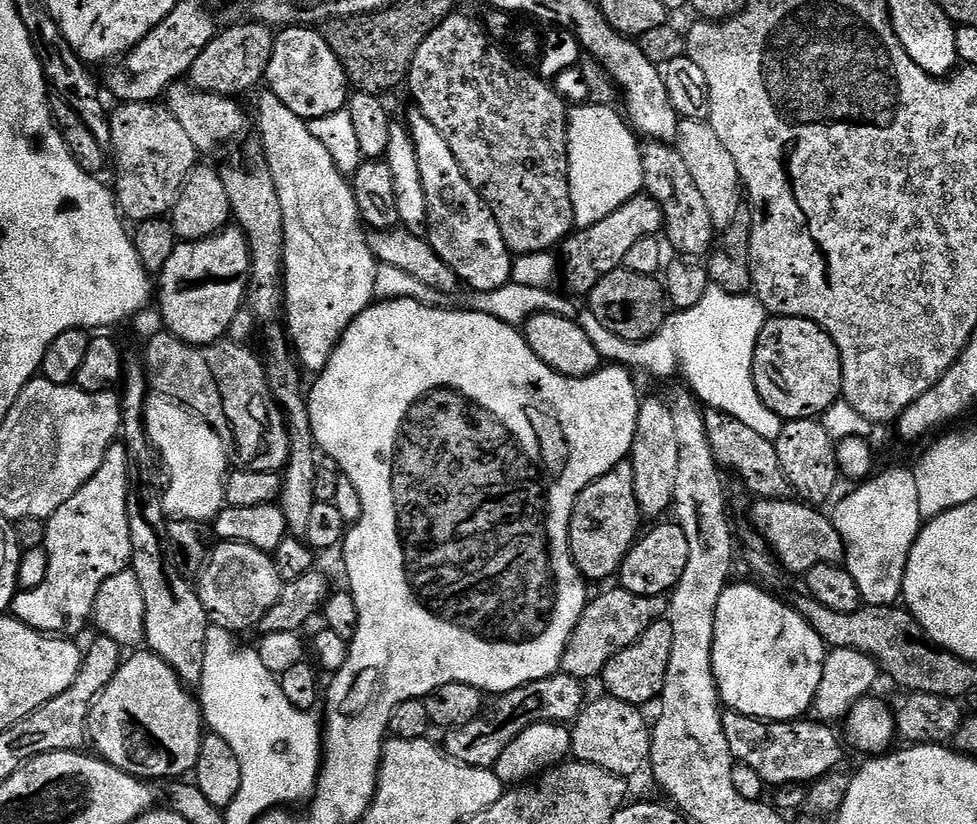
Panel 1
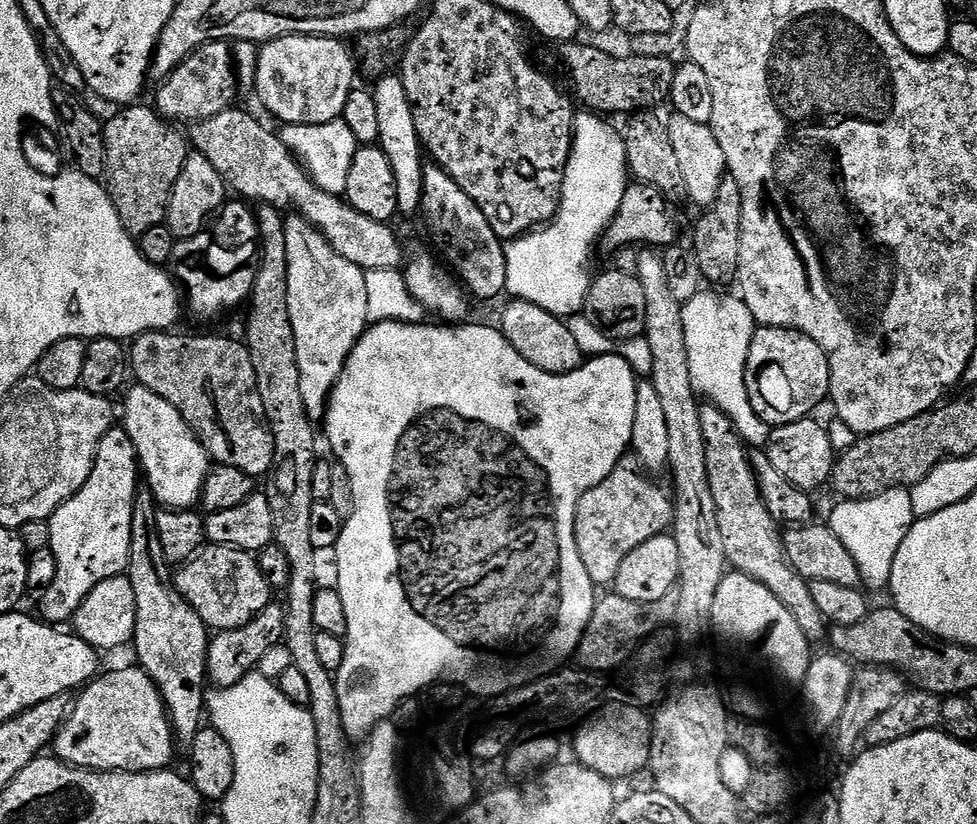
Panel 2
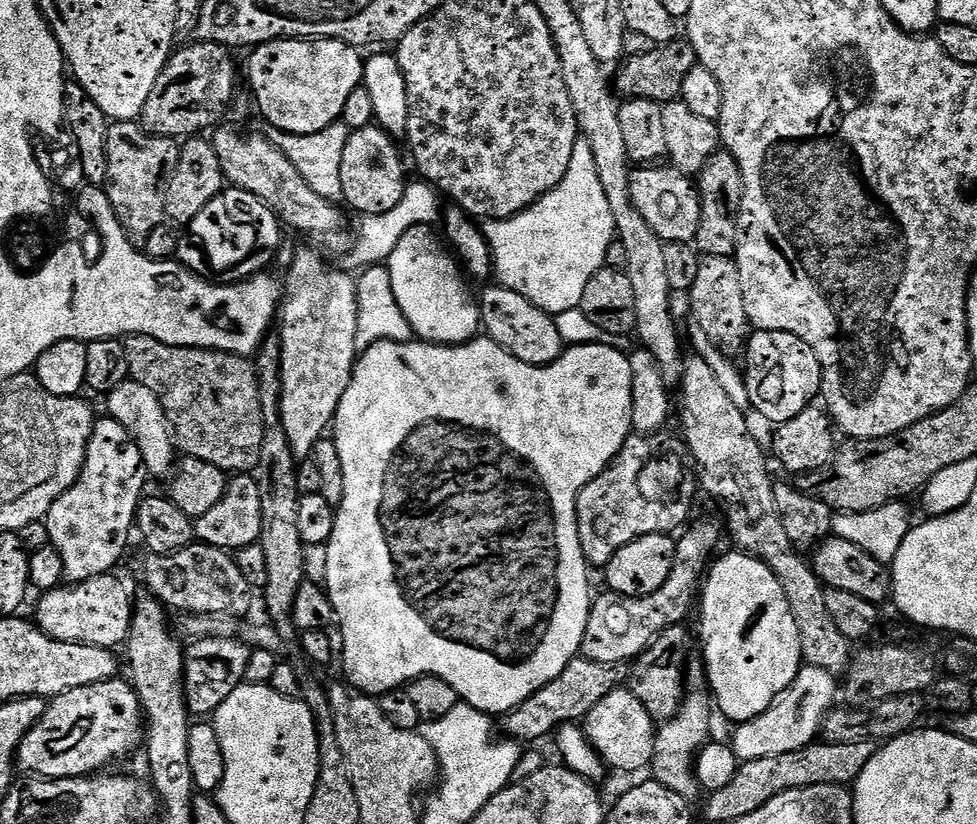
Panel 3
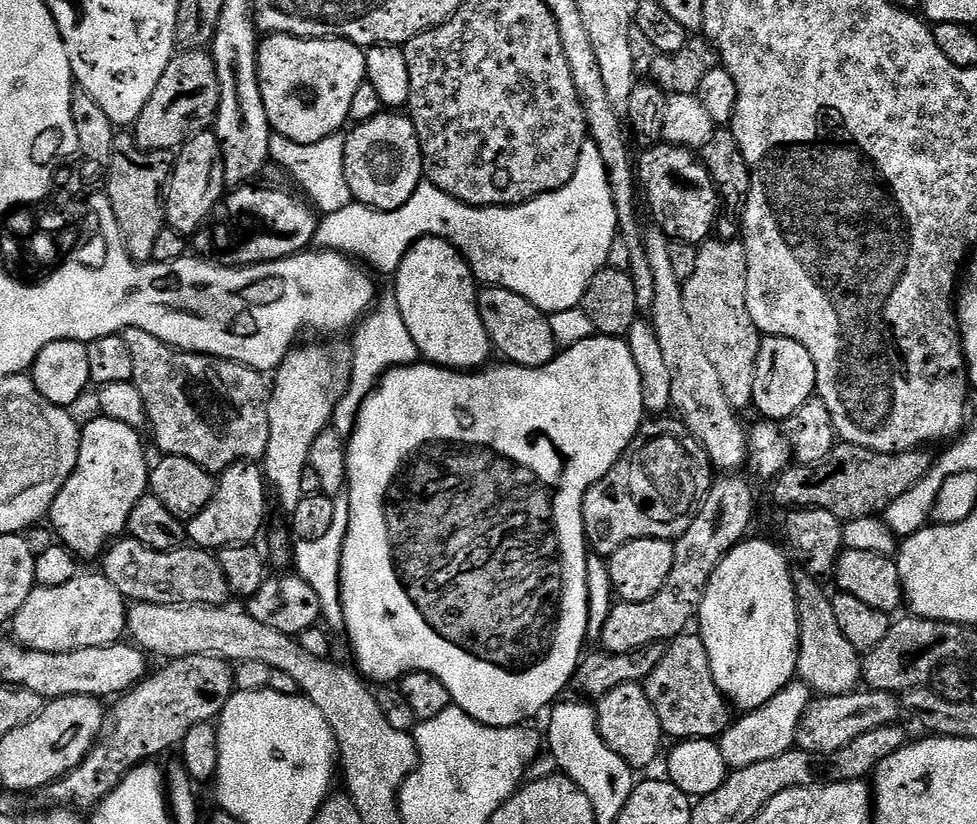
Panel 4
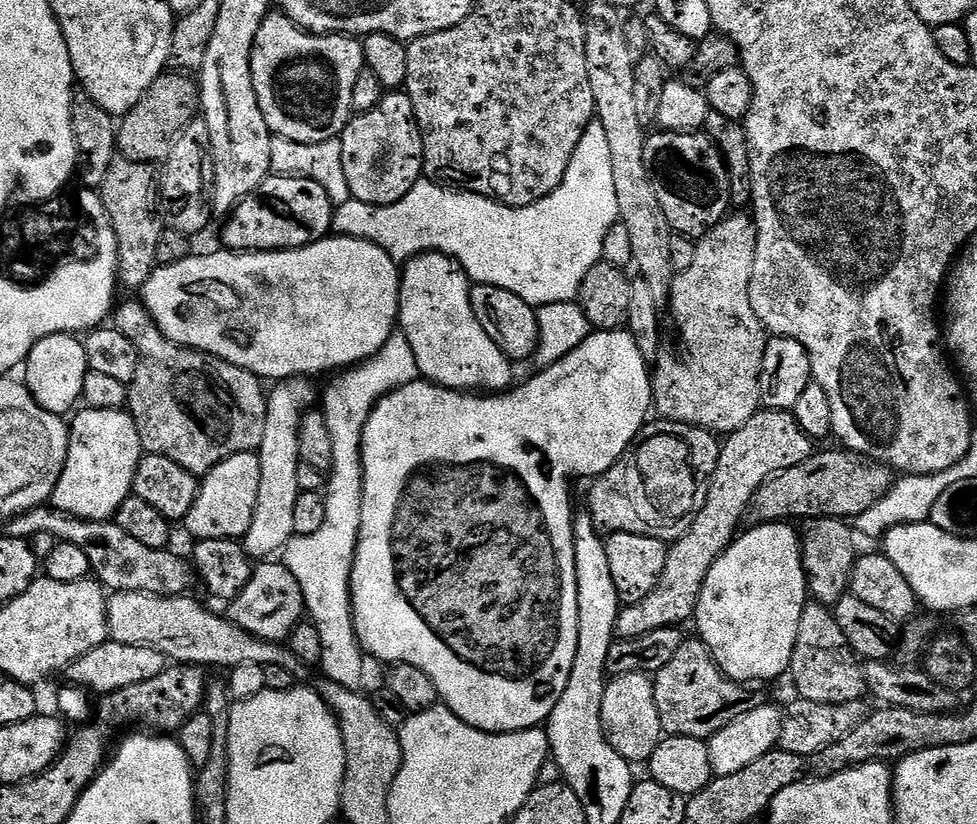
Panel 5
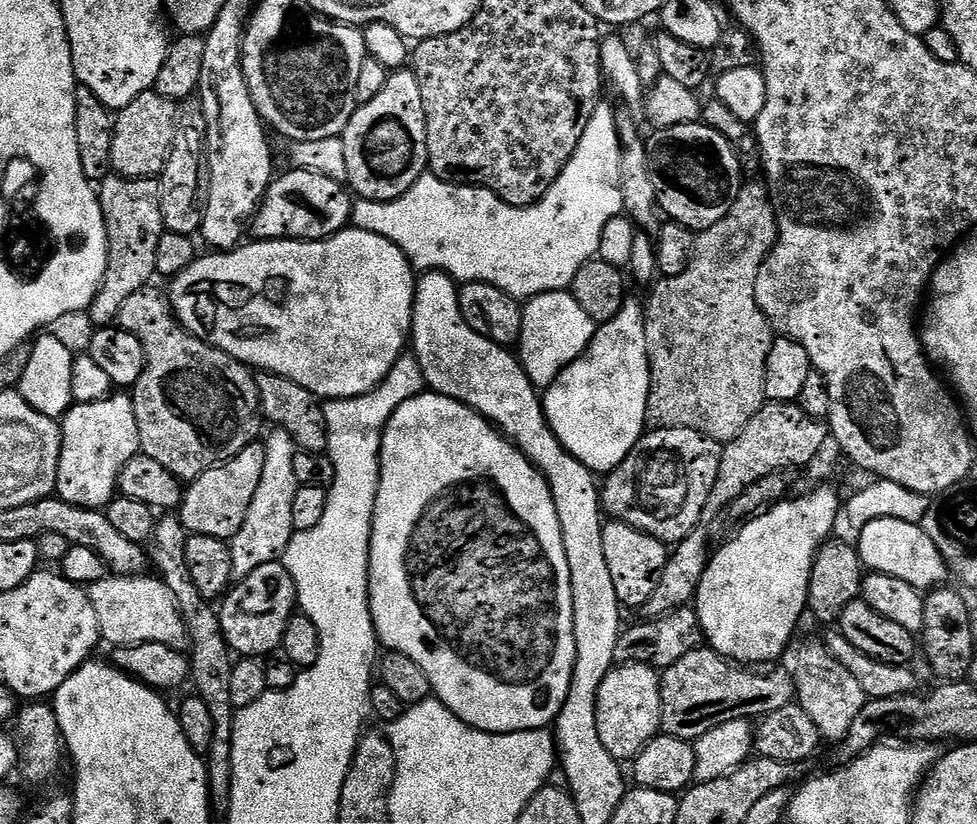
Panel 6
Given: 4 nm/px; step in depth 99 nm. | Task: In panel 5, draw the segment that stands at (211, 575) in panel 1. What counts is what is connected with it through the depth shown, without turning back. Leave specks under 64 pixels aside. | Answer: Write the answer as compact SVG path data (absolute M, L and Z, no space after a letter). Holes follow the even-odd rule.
M41 506L23 512L12 520L3 521L3 535L15 540L31 541L38 534L54 534L61 544L73 544L90 558L95 579L107 586L113 593L149 592L159 596L183 596L194 582L194 568L187 559L175 556L172 550L151 548L126 534L112 520L83 520L77 516L67 516L62 510L51 506Z

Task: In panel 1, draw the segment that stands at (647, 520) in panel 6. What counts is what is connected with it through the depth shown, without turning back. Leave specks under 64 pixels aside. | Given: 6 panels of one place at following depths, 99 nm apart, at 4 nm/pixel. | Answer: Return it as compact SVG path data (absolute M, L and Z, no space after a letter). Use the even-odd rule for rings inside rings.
M631 463L614 466L602 474L602 478L590 482L582 494L578 494L570 514L568 545L572 551L572 560L585 581L608 580L611 576L613 579L619 573L620 563L638 539L640 523L642 517L638 498L634 494L634 470Z

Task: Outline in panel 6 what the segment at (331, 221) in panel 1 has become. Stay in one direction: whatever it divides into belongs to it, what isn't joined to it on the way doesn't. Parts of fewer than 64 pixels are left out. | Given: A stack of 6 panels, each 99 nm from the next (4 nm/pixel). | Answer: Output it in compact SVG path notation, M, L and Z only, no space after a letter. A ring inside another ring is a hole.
M276 428L263 441L266 450L266 467L262 469L262 478L258 482L258 490L254 494L254 502L250 502L250 510L246 510L246 522L242 522L242 530L232 537L232 579L244 580L258 566L266 566L266 562L274 562L283 557L286 546L294 535L294 494L301 488L298 478L294 478L294 454L298 451L294 438L286 434L286 430Z

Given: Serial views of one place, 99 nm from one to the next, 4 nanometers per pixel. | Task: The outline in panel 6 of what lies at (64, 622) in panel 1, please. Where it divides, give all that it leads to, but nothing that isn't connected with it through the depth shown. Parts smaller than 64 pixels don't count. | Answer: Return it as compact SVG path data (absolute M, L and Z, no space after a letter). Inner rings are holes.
M113 394L98 402L73 403L60 424L60 461L55 495L79 508L103 509L117 495L126 462L139 452L140 435L131 395Z

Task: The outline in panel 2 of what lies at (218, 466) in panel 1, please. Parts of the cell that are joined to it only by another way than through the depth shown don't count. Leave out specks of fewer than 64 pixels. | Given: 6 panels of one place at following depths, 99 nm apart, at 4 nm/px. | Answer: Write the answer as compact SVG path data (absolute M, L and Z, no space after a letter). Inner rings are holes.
M132 386L127 389L124 398L122 427L126 434L130 434L130 442L134 442L143 479L156 497L157 505L166 508L192 508L199 505L202 486L210 467L210 457L203 440L184 421L184 415L170 406L166 398L154 394L154 390Z

